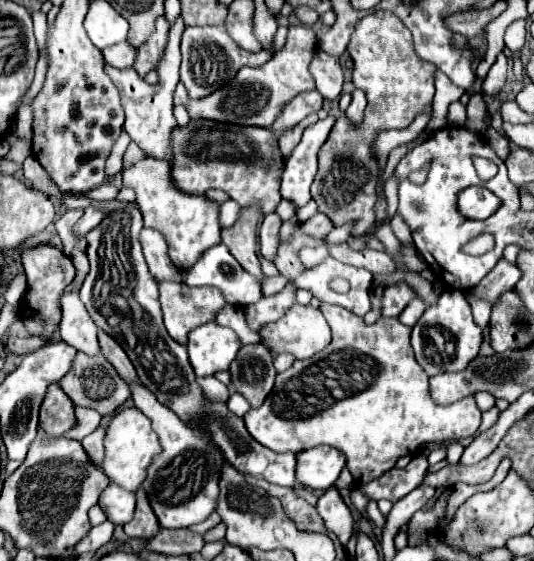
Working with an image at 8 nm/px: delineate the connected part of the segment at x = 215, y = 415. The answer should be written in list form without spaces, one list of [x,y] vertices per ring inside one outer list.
[[[126,209],[124,213],[112,213],[110,219],[102,221],[86,235],[90,273],[86,275],[80,289],[80,299],[86,305],[90,319],[98,329],[108,333],[122,345],[132,365],[136,367],[136,373],[142,379],[144,387],[154,391],[156,399],[162,405],[170,407],[170,411],[180,415],[180,419],[186,423],[204,423],[204,427],[212,435],[212,441],[222,449],[226,461],[230,461],[240,473],[248,471],[248,475],[264,479],[268,483],[294,487],[294,453],[274,453],[262,447],[250,437],[242,417],[230,413],[224,403],[210,403],[204,399],[202,389],[196,383],[196,375],[186,359],[186,347],[176,343],[162,323],[158,285],[154,283],[154,279],[150,279],[138,243],[138,233],[142,227],[142,213],[138,209]]]

